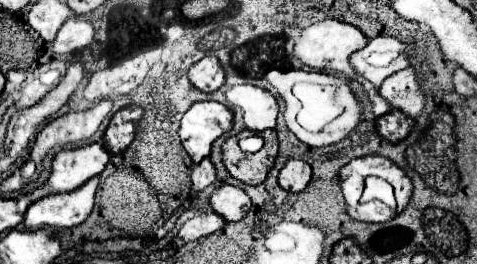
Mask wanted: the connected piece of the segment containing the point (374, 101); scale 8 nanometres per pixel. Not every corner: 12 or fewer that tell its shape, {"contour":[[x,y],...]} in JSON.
{"contour":[[365,83],[365,93],[371,99],[373,115],[381,117],[389,111],[389,105],[379,97],[371,83]]}

